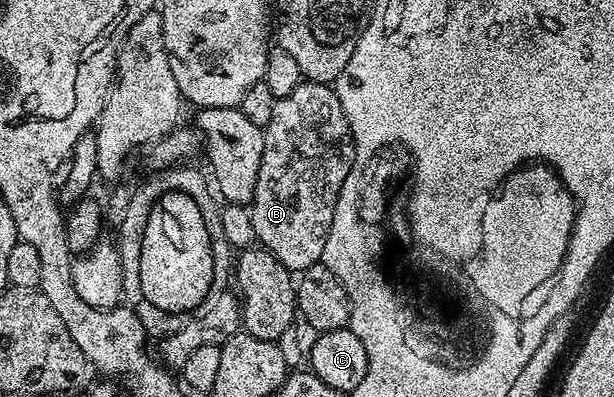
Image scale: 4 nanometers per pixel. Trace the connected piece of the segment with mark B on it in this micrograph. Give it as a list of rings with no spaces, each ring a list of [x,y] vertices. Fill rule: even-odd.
[[[304,80],[300,82],[297,88],[293,88],[293,92],[289,92],[289,96],[275,99],[273,116],[269,120],[269,124],[263,127],[261,168],[257,172],[257,188],[255,189],[255,194],[251,197],[249,209],[253,216],[253,232],[255,233],[258,245],[270,252],[277,260],[281,260],[281,264],[285,264],[287,270],[302,272],[311,266],[318,266],[322,263],[323,253],[325,252],[325,240],[329,240],[329,232],[333,228],[333,212],[337,208],[337,200],[343,195],[345,187],[348,185],[351,169],[353,168],[353,160],[356,156],[351,121],[345,116],[345,108],[341,108],[341,100],[328,83],[308,82]]]

